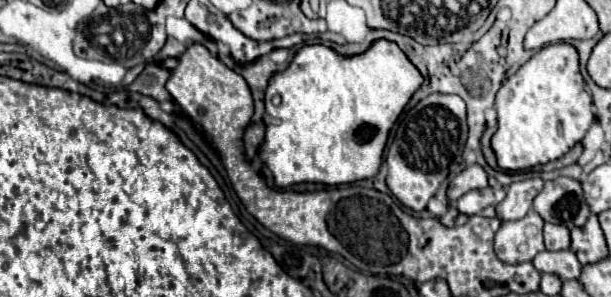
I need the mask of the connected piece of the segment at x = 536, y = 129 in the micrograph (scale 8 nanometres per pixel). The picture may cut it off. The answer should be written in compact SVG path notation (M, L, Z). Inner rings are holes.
M552 43L542 47L498 89L496 111L498 111L498 131L492 137L492 149L496 151L500 169L524 171L534 165L544 165L548 161L554 161L566 155L578 141L584 139L586 131L594 123L592 97L586 91L586 83L578 69L576 47L568 43Z

